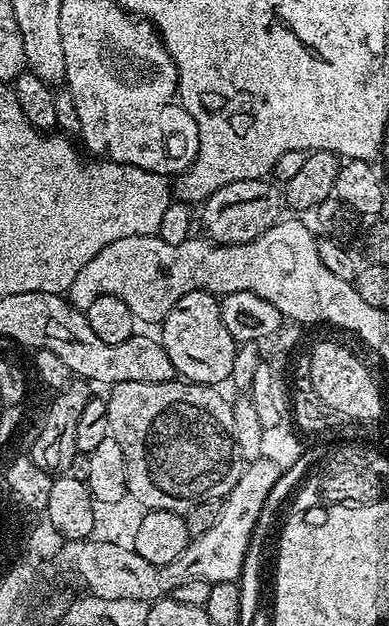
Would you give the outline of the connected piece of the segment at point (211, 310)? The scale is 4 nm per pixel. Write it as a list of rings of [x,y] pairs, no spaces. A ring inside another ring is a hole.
[[[193,292],[184,294],[180,302],[160,325],[160,341],[171,359],[175,373],[181,379],[192,384],[222,386],[232,374],[233,359],[236,358],[239,345],[228,334],[220,318],[220,300],[211,292]]]

